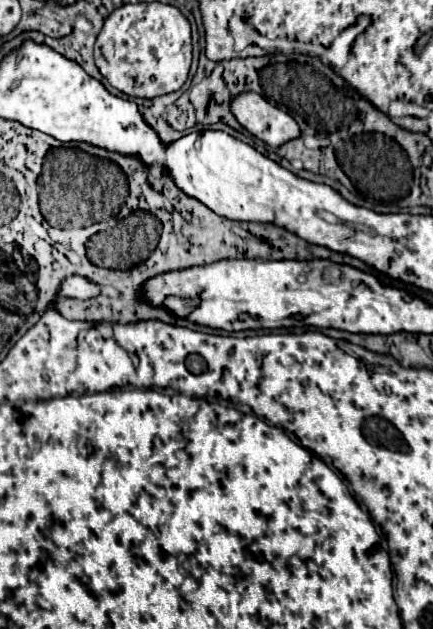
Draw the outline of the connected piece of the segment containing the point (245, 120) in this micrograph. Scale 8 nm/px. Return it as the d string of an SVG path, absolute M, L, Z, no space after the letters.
M257 103L253 109L231 109L237 121L257 139L279 147L289 139L299 137L299 127L291 121L291 115L279 107L267 107L267 103Z

